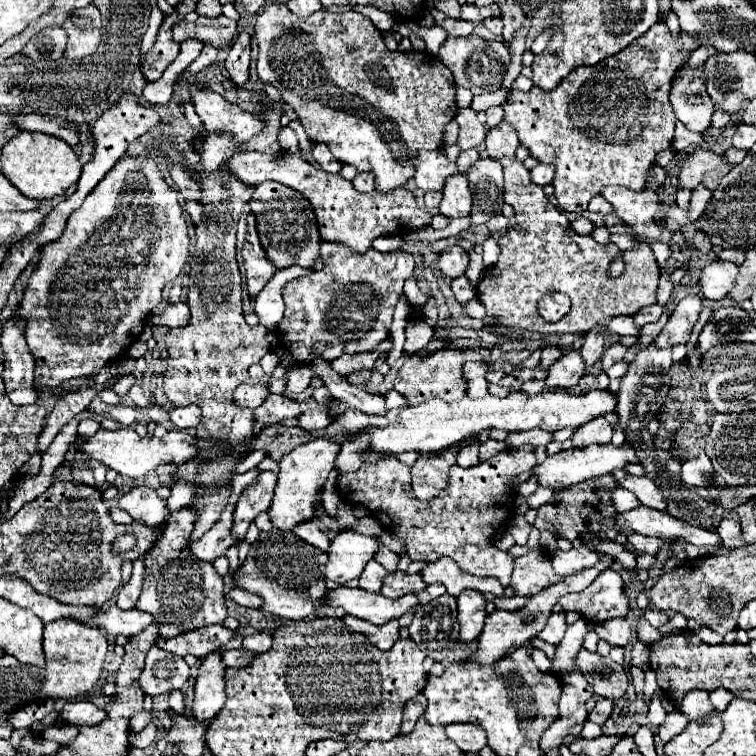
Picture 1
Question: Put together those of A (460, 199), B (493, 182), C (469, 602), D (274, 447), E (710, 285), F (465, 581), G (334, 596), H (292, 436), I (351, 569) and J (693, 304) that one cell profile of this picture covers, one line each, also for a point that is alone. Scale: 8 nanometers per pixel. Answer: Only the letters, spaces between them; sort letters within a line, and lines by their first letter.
A
B
C
D H
E
F
G
I
J

